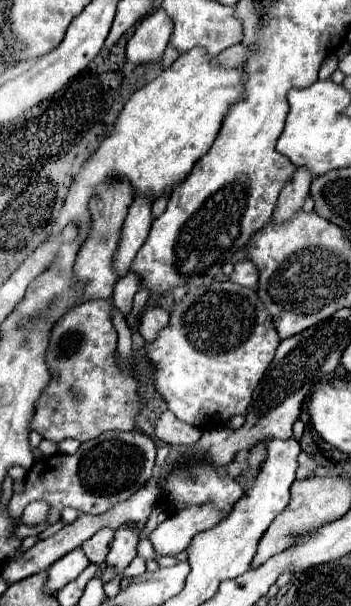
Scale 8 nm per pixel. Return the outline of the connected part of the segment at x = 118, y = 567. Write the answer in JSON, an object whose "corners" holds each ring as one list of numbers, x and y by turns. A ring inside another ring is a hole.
{"corners":[[132,527,116,529,110,553,106,557,106,565,112,567,112,571,114,571,112,579,120,579,124,575,124,569,136,557,136,545,138,545,138,531,136,529,132,529]]}

